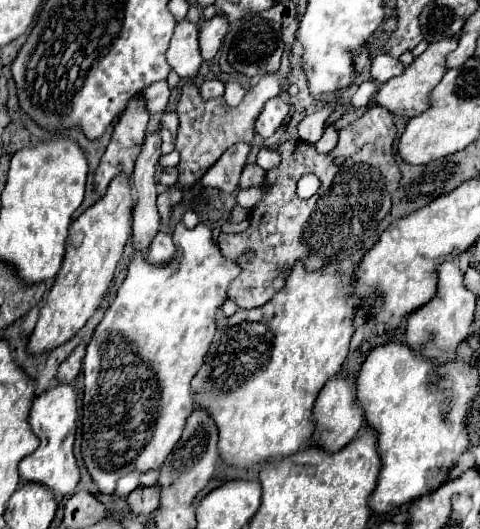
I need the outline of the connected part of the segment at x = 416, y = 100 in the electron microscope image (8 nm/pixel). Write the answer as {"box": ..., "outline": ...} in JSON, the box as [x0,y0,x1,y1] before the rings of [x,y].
{"box":[356,38,456,118],"outline":[[[444,38],[440,42],[432,42],[420,56],[414,58],[414,62],[410,66],[406,66],[406,70],[398,76],[398,78],[392,78],[390,82],[384,82],[380,86],[380,90],[374,94],[372,102],[360,110],[356,110],[356,114],[364,114],[372,104],[376,106],[382,106],[386,108],[390,114],[396,114],[396,116],[406,116],[406,118],[412,118],[416,114],[420,114],[422,110],[426,110],[426,104],[428,104],[428,94],[430,90],[442,80],[442,76],[446,74],[446,54],[452,52],[456,48],[456,38]]]}

